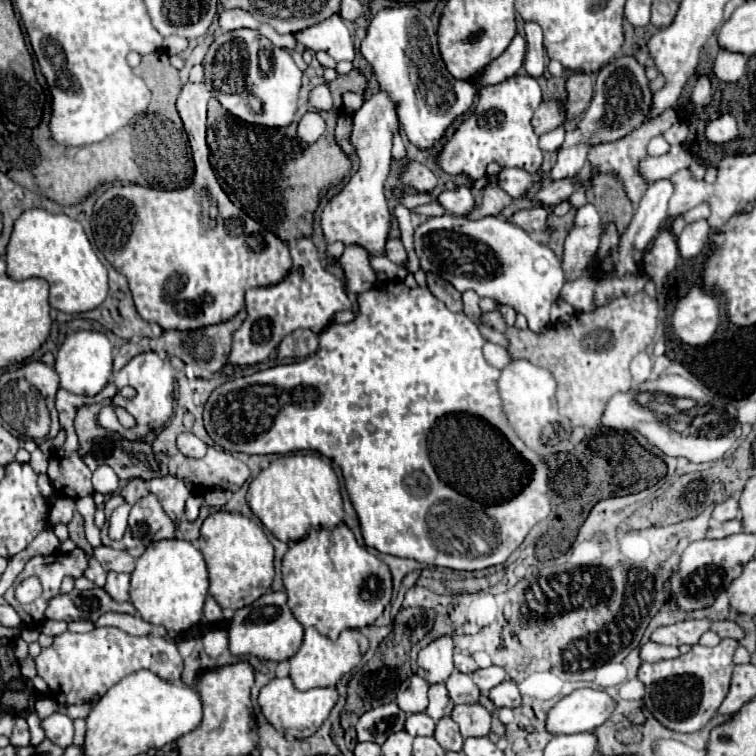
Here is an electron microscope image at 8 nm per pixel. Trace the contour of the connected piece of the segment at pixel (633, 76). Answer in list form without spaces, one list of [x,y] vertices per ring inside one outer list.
[[[623,56],[609,62],[597,74],[591,106],[587,108],[585,116],[577,122],[575,130],[565,136],[565,142],[559,148],[557,164],[549,172],[549,180],[575,176],[583,168],[591,146],[625,138],[649,118],[651,106],[653,106],[653,90],[649,88],[649,78],[645,76],[645,70],[637,64],[637,60],[633,56]]]

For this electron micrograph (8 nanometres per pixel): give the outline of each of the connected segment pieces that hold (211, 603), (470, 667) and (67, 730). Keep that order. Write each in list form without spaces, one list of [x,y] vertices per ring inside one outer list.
[[[207,596],[207,600],[205,600],[205,620],[207,622],[219,622],[219,620],[223,620],[221,606],[215,602],[213,596]]]
[[[455,652],[455,668],[459,672],[465,672],[465,674],[471,674],[477,670],[477,664],[475,660],[469,656],[469,654],[463,654],[463,652]]]
[[[55,712],[55,714],[47,716],[41,726],[45,730],[45,736],[53,744],[57,744],[61,748],[67,748],[73,744],[73,720],[69,716]]]

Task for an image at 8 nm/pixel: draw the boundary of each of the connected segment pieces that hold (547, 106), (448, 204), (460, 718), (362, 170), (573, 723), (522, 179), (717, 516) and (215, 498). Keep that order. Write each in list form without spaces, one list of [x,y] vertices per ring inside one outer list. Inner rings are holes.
[[[541,102],[541,106],[535,110],[533,120],[531,120],[537,136],[555,130],[555,128],[561,126],[563,122],[565,122],[565,116],[559,114],[557,102]]]
[[[457,186],[455,190],[445,190],[439,194],[437,200],[449,214],[455,214],[455,216],[467,216],[477,206],[475,198],[467,186]]]
[[[459,704],[451,712],[451,720],[459,726],[463,738],[481,738],[489,734],[491,714],[481,704]]]
[[[379,90],[377,94],[371,96],[371,100],[365,100],[365,104],[361,106],[359,112],[355,112],[353,116],[353,132],[351,132],[351,146],[355,148],[357,156],[359,156],[359,170],[351,176],[349,184],[323,208],[321,214],[321,226],[323,226],[323,236],[327,240],[327,244],[341,240],[345,244],[359,244],[363,248],[369,250],[371,256],[379,256],[383,254],[385,248],[385,240],[389,238],[389,230],[391,230],[391,216],[389,216],[389,208],[387,208],[387,200],[383,196],[383,186],[385,180],[389,176],[391,170],[391,144],[393,144],[393,136],[399,132],[399,116],[397,116],[397,106],[393,104],[393,100],[389,98],[387,92]]]
[[[579,688],[561,698],[547,716],[547,728],[553,734],[577,734],[599,728],[613,712],[617,702],[597,688]]]
[[[503,168],[497,182],[511,198],[519,198],[529,188],[533,188],[533,184],[543,182],[545,176],[547,176],[547,172],[543,172],[543,170],[527,172],[527,170],[521,170],[521,168]]]
[[[729,496],[725,502],[717,504],[713,510],[713,522],[723,524],[727,520],[733,520],[739,516],[739,500],[737,496]]]
[[[207,492],[205,494],[205,504],[213,508],[223,508],[227,504],[227,496],[223,492]]]

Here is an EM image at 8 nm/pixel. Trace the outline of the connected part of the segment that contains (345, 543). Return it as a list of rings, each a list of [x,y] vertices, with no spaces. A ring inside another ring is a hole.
[[[345,524],[333,530],[313,530],[307,538],[291,542],[281,572],[293,616],[303,626],[315,626],[331,640],[337,640],[347,628],[373,624],[391,600],[393,584],[387,564],[359,546]]]

